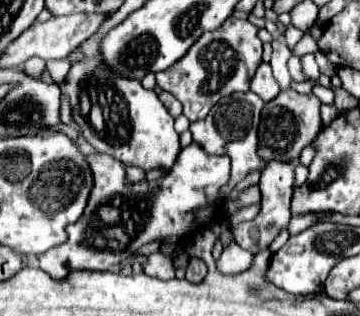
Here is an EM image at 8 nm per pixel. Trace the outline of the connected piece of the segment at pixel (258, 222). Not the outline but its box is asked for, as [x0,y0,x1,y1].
[231,160,295,254]

